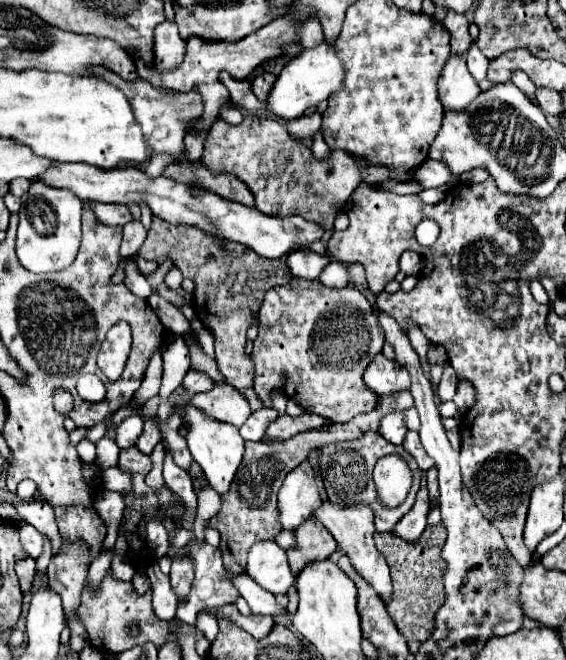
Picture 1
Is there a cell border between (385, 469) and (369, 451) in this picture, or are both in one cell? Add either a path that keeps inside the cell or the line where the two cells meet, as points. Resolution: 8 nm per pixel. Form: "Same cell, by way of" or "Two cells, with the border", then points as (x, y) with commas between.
Two cells, with the border (413, 474), (411, 468), (409, 467), (409, 464), (404, 460), (404, 458), (402, 458), (400, 455), (392, 454), (381, 457), (377, 461), (372, 476)

